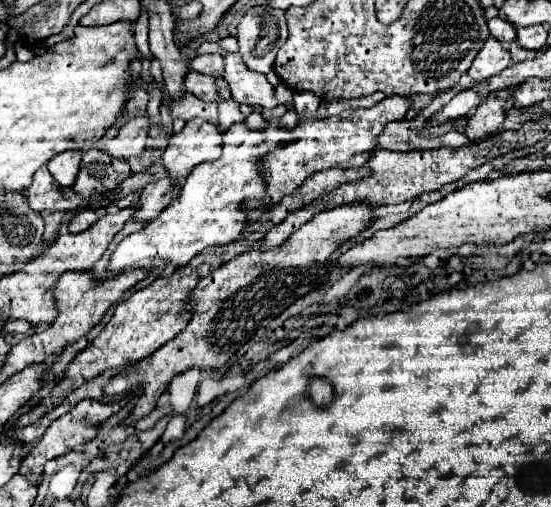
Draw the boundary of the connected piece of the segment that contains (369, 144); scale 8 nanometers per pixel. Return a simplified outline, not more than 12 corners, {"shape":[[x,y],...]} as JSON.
{"shape":[[294,92],[298,142],[262,162],[264,202],[276,204],[324,168],[352,168],[380,150],[378,136],[412,100],[314,120],[320,98]]}

